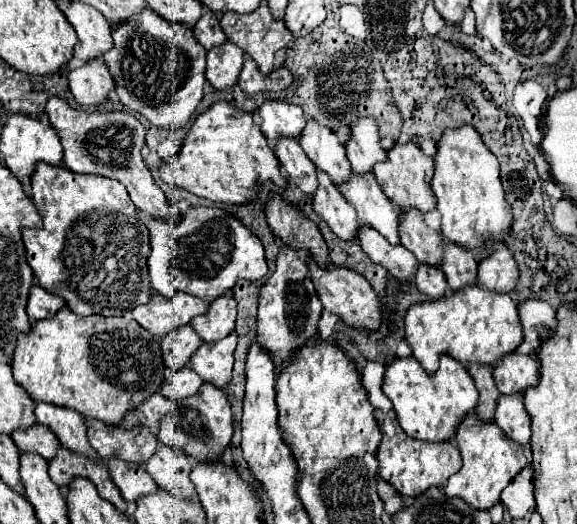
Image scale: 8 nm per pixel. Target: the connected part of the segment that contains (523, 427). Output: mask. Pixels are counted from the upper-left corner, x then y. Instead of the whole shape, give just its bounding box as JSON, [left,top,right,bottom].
[495,395,531,445]

